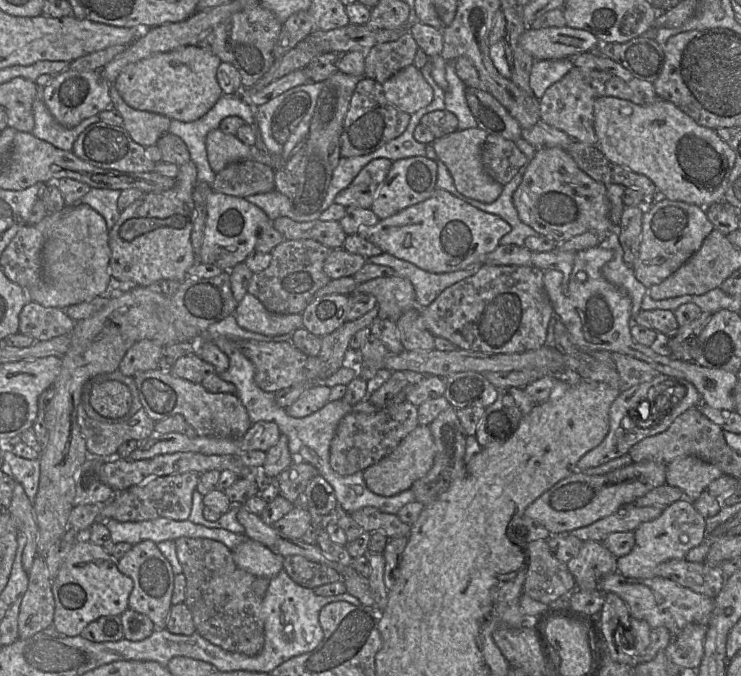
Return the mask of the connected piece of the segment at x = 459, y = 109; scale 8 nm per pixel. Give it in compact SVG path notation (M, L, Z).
M446 61L445 73L448 82L448 87L444 95L445 109L457 117L457 130L477 127L477 122L468 107L465 97L465 89L467 86L457 75L452 61Z

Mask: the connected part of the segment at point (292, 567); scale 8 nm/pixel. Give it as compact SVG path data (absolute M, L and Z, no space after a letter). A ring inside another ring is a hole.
M299 555L284 557L283 570L297 584L310 589L342 580L334 569Z

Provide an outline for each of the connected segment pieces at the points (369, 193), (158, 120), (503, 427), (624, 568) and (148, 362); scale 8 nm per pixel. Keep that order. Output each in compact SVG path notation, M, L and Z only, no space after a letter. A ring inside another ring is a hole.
M386 158L372 160L346 189L336 195L334 201L344 207L370 209L375 193L387 176L391 165L392 161Z
M110 84L111 108L123 118L123 128L144 148L156 145L161 136L169 132L171 119L154 112L136 110L128 106L113 84Z
M521 387L498 388L497 399L485 408L478 423L475 438L482 447L507 440L517 429L520 420L529 414L537 403Z
M680 499L666 506L662 514L640 524L634 531L635 545L630 553L617 558L616 572L626 578L648 579L655 576L655 568L668 560L684 559L688 551L701 543L706 536L705 518L692 503Z
M144 339L134 344L123 357L118 371L125 376L158 369L163 346Z

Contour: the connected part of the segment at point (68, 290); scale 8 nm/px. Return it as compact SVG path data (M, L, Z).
M87 204L72 206L70 213L48 230L42 250L42 279L37 286L26 290L29 299L45 307L66 309L103 295L113 279L109 269L110 257L109 231L104 217Z

